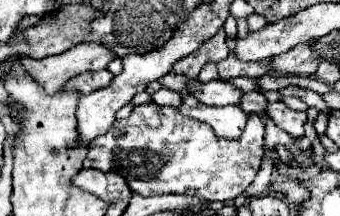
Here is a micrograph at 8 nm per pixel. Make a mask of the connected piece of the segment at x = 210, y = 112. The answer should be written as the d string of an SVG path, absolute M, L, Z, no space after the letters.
M186 96L182 100L180 112L188 118L206 122L208 126L212 126L212 130L216 132L216 136L226 138L226 140L234 140L236 136L242 136L244 126L248 122L248 116L240 106L206 106L200 104L200 100L196 100L194 96Z

